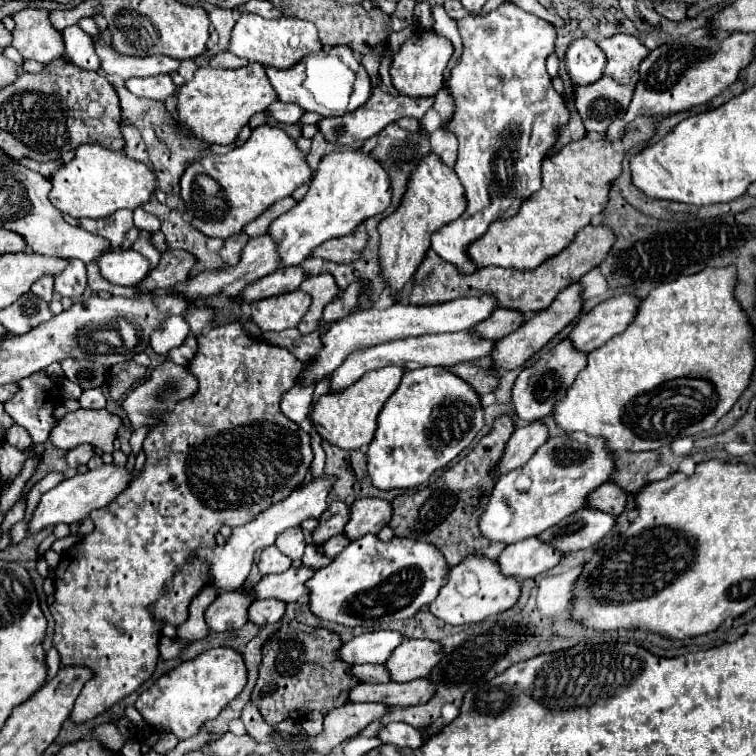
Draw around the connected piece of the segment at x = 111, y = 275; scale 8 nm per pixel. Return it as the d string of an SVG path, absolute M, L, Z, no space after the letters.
M121 248L103 254L99 260L101 276L117 286L137 286L149 270L149 262L139 252L131 248Z

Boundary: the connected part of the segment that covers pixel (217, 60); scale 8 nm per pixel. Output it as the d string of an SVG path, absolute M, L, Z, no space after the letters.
M221 52L221 54L215 54L211 60L209 60L209 66L211 68L239 68L239 66L245 66L247 62L231 52Z

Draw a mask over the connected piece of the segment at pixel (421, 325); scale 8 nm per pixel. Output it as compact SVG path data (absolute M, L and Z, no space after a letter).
M483 294L481 298L471 296L471 298L459 298L451 300L439 306L413 306L413 304L401 304L395 302L387 310L363 310L363 312L353 312L329 326L327 332L321 334L321 350L303 366L301 378L297 380L299 386L311 386L323 380L325 376L333 374L343 360L355 352L363 350L365 346L375 346L383 342L391 342L397 338L411 338L411 336L423 336L423 334L445 334L445 332L461 332L461 330L473 330L479 322L487 320L495 310L499 308L497 298Z

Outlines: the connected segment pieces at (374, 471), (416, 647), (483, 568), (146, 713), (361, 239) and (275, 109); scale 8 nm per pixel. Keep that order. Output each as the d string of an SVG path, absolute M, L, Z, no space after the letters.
M447 368L409 370L403 374L401 386L381 410L377 424L377 434L367 450L367 470L373 484L381 490L415 488L421 486L435 470L447 466L473 442L477 432L483 428L483 406L475 388Z
M405 640L403 646L387 658L385 666L391 672L393 682L411 682L427 678L431 670L441 662L443 648L433 640Z
M469 554L461 564L451 568L449 582L439 592L439 598L431 604L431 614L453 626L481 622L493 614L505 612L517 604L521 596L521 582L513 576L505 576L497 560L485 558L481 554Z
M229 646L211 648L195 660L183 662L169 674L161 676L149 690L139 696L135 708L155 730L171 730L179 740L185 740L193 736L207 720L217 718L219 712L241 694L245 684L247 666L243 654Z
M357 230L347 238L333 238L331 242L323 242L323 246L317 246L311 252L311 256L331 262L353 262L355 258L359 258L365 244L367 244L367 234Z
M277 100L267 108L267 116L283 124L295 124L303 116L303 110L299 110L299 106L291 106L291 104Z

